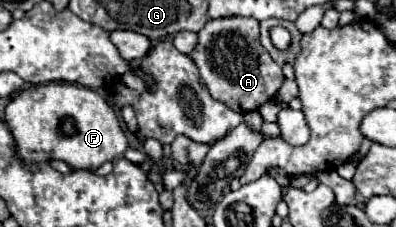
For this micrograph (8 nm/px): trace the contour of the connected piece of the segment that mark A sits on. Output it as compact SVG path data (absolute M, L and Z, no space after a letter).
M225 17L225 19L211 19L209 23L205 23L205 27L199 31L199 43L193 49L191 57L197 63L201 71L201 79L209 87L211 97L223 101L225 105L229 105L239 113L249 113L261 107L277 93L277 89L285 79L281 67L271 59L271 55L259 41L259 21L249 17Z

